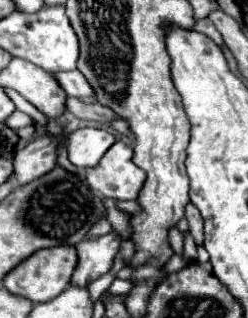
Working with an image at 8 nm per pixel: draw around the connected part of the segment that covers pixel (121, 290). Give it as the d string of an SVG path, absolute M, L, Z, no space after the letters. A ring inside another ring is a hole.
M116 278L108 288L109 294L121 295L127 294L133 288L134 283L131 280L122 280Z

